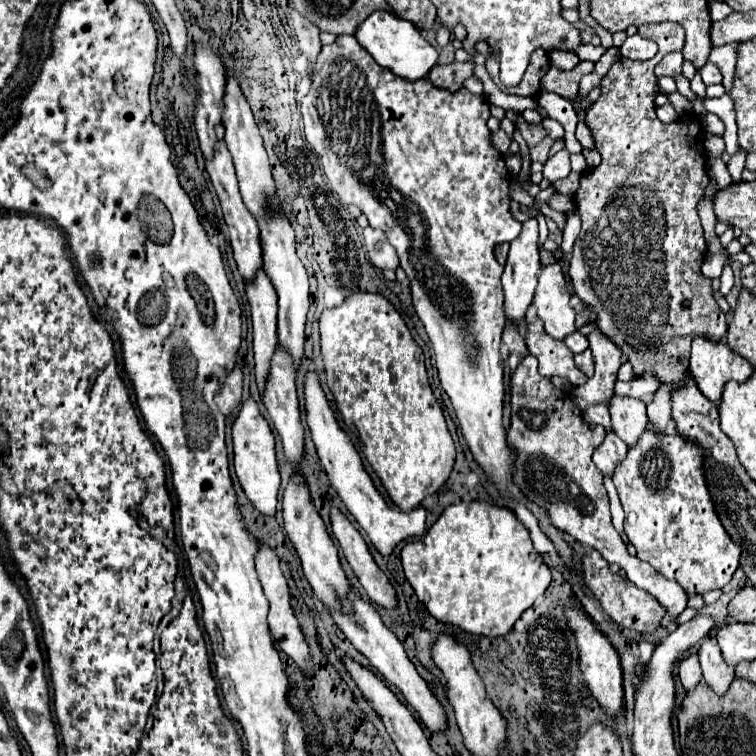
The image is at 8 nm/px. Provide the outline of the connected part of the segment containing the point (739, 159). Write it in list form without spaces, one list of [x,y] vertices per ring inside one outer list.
[[[740,148],[740,150],[731,157],[727,168],[729,173],[731,174],[733,182],[741,181],[741,174],[745,168],[745,160],[746,160],[747,152]]]

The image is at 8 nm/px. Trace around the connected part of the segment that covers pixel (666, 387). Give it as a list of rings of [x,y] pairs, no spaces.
[[[684,380],[676,383],[663,384],[659,387],[655,396],[653,396],[653,402],[647,406],[647,416],[649,420],[655,424],[653,428],[659,432],[665,432],[667,428],[667,422],[671,420],[671,399],[670,393],[678,388],[683,386],[685,383]]]

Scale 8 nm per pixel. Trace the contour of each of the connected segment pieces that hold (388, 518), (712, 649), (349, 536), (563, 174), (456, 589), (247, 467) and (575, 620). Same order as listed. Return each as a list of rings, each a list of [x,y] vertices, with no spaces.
[[[309,370],[305,374],[303,392],[305,392],[305,422],[311,430],[313,444],[317,448],[319,460],[321,460],[321,464],[323,464],[327,476],[329,476],[329,482],[337,490],[339,498],[343,500],[347,510],[353,514],[357,524],[367,532],[367,536],[371,538],[377,552],[383,554],[383,556],[389,556],[393,552],[393,548],[399,542],[403,542],[405,538],[413,538],[413,536],[421,538],[425,534],[425,510],[421,506],[411,510],[411,512],[391,508],[383,500],[383,496],[375,490],[369,474],[363,468],[359,452],[355,450],[355,446],[353,446],[351,438],[345,434],[345,430],[341,430],[341,426],[335,418],[335,412],[331,410],[331,406],[327,402],[327,396],[321,388],[321,382],[319,382],[319,376],[317,376],[315,370]]]
[[[709,638],[703,640],[697,650],[697,656],[699,656],[701,670],[703,670],[703,682],[707,686],[711,686],[717,694],[727,692],[727,688],[735,676],[735,670],[733,670],[733,666],[729,666],[723,660],[717,642],[709,640]]]
[[[331,506],[329,510],[329,520],[331,520],[331,528],[333,534],[339,542],[339,546],[343,548],[343,554],[349,562],[349,566],[353,568],[355,576],[359,578],[361,586],[365,588],[365,592],[369,594],[369,598],[383,606],[389,612],[395,612],[397,608],[397,596],[393,586],[389,584],[387,576],[379,570],[379,566],[375,564],[373,556],[369,554],[369,548],[363,540],[363,536],[355,530],[355,526],[341,514],[341,510],[337,506]]]
[[[559,150],[559,152],[557,152],[553,158],[549,158],[549,162],[545,164],[543,176],[545,176],[549,182],[557,182],[557,180],[567,178],[569,172],[571,172],[569,152],[567,152],[567,150]]]
[[[477,500],[447,506],[437,522],[427,530],[423,540],[405,544],[401,550],[401,562],[405,578],[431,616],[439,622],[455,624],[465,632],[481,636],[505,636],[521,614],[533,606],[535,598],[551,584],[551,570],[543,562],[543,556],[533,548],[529,530],[517,520],[513,510]]]
[[[249,398],[247,402],[241,404],[241,410],[231,426],[231,438],[233,438],[235,474],[241,482],[247,498],[261,514],[275,516],[277,492],[279,492],[279,484],[281,484],[279,470],[277,470],[277,458],[275,458],[275,438],[253,398]]]
[[[569,608],[565,612],[569,626],[573,628],[573,634],[577,638],[577,646],[579,646],[579,664],[581,664],[581,672],[583,678],[589,686],[589,690],[593,692],[593,696],[597,698],[597,702],[603,706],[603,710],[607,712],[607,716],[617,718],[621,706],[623,706],[623,678],[621,678],[621,666],[619,666],[619,656],[615,652],[615,648],[609,644],[609,640],[605,636],[601,636],[595,626],[591,624],[589,616],[581,610]]]

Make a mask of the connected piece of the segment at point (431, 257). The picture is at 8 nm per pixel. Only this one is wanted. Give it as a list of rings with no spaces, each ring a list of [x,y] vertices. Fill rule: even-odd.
[[[339,36],[333,44],[327,44],[321,48],[315,68],[311,72],[311,88],[313,88],[313,96],[317,96],[317,92],[321,92],[323,96],[333,96],[333,114],[329,114],[327,124],[323,124],[321,120],[313,120],[313,116],[317,116],[317,108],[313,108],[313,100],[309,100],[309,128],[303,128],[305,140],[309,146],[315,148],[315,154],[321,158],[325,176],[331,180],[333,188],[337,188],[341,202],[345,204],[355,204],[361,208],[361,212],[367,216],[369,226],[373,228],[381,228],[385,230],[389,242],[393,244],[393,248],[397,250],[399,256],[399,264],[405,270],[409,282],[411,282],[411,298],[413,298],[413,306],[415,312],[419,316],[419,320],[425,326],[425,332],[431,340],[433,352],[435,352],[435,366],[437,366],[437,374],[439,374],[439,382],[441,388],[447,392],[447,396],[451,398],[451,404],[455,408],[455,416],[459,420],[461,432],[467,440],[467,446],[473,454],[473,458],[479,462],[479,466],[487,472],[487,476],[495,482],[497,490],[503,496],[515,496],[513,490],[513,452],[507,446],[505,440],[505,428],[503,428],[503,396],[505,396],[505,388],[503,388],[503,366],[501,366],[501,356],[499,356],[499,346],[501,346],[501,332],[505,326],[505,312],[503,312],[503,288],[501,288],[501,272],[503,266],[495,260],[493,256],[493,248],[501,242],[509,242],[513,240],[519,232],[521,232],[521,222],[517,222],[511,214],[509,214],[509,172],[505,166],[503,156],[491,146],[489,142],[489,128],[487,128],[487,120],[489,120],[489,102],[485,96],[477,96],[471,94],[467,88],[459,88],[455,94],[435,88],[427,78],[417,80],[417,82],[407,82],[399,76],[393,76],[393,72],[381,68],[373,56],[369,56],[369,52],[365,52],[365,48],[361,48],[361,44],[357,44],[355,36]],[[333,64],[337,64],[337,82],[329,80],[329,72],[333,72]],[[377,146],[377,172],[373,174],[371,182],[363,182],[361,172],[355,170],[355,160],[359,158],[369,158],[369,152],[363,152],[365,148],[375,148]]]

